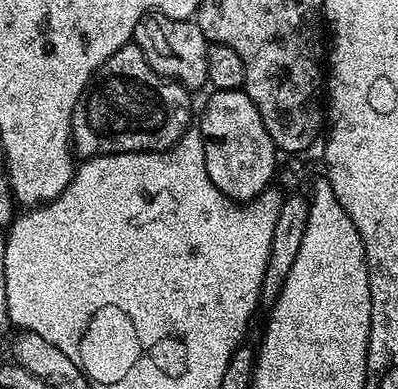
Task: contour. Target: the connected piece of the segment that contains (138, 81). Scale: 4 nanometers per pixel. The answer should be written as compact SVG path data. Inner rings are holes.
M133 43L120 47L116 55L109 57L100 68L94 72L82 98L76 103L72 115L70 139L72 149L79 158L106 157L109 153L162 153L174 145L191 128L190 125L191 94L183 85L161 77L155 71L148 59L144 59L144 51Z

